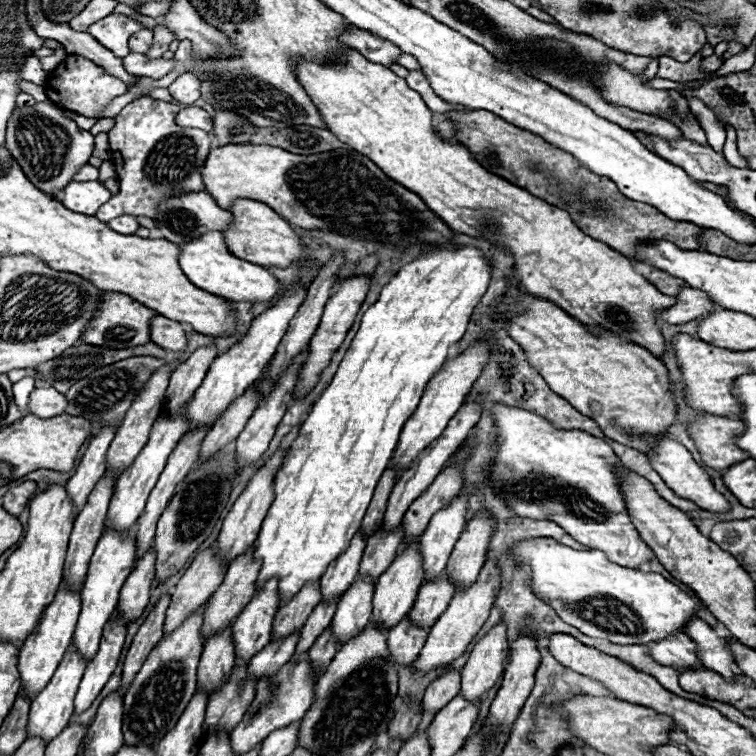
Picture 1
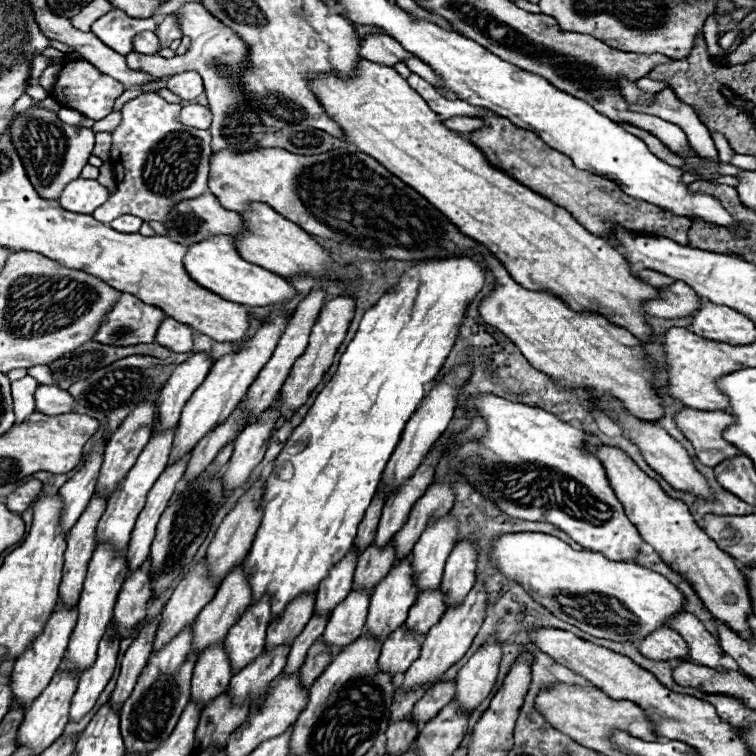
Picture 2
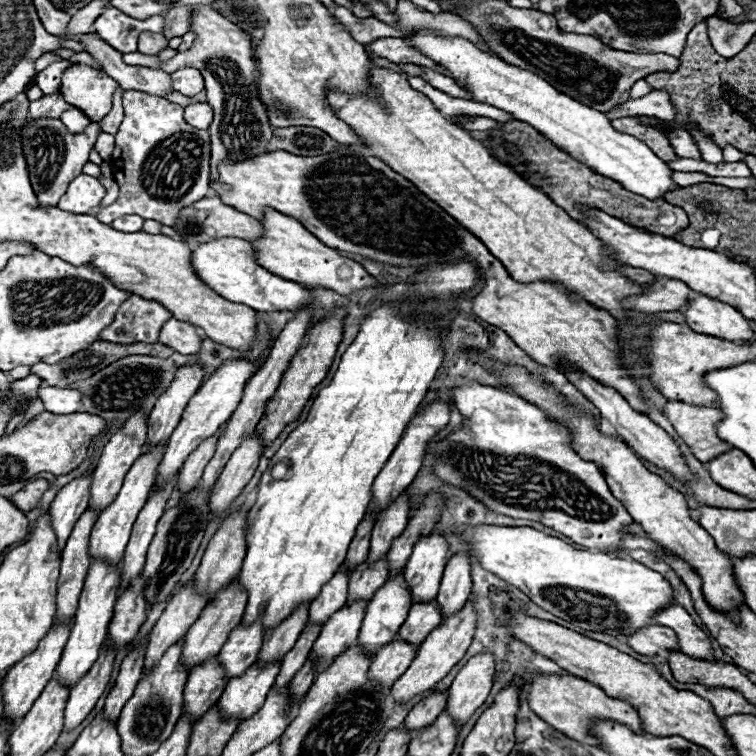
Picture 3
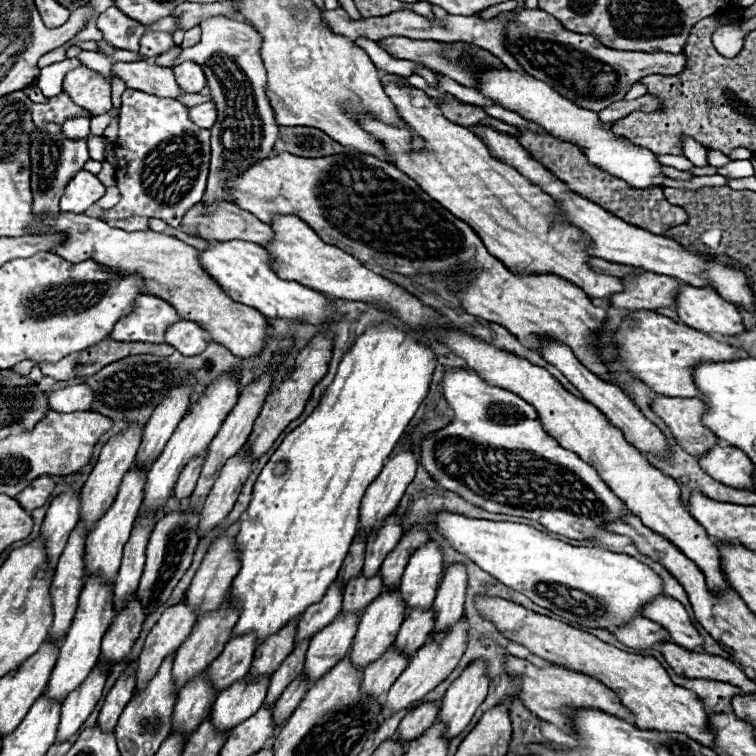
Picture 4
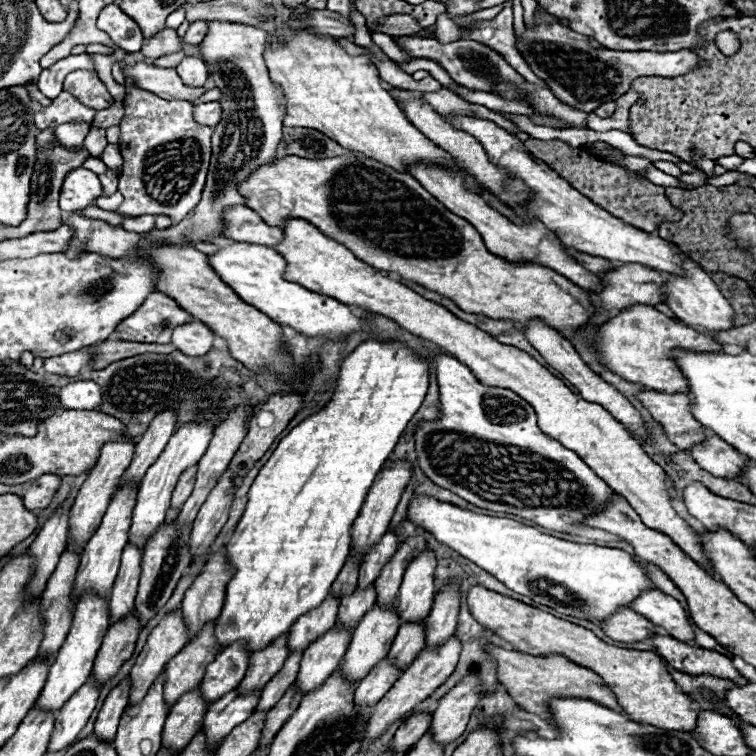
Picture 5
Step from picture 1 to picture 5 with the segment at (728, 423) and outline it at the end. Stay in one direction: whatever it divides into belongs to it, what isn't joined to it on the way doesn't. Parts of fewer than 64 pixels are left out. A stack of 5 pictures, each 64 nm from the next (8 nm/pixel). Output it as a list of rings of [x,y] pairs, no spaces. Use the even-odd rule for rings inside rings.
[[[640,392],[640,400],[646,410],[658,420],[668,438],[680,448],[690,450],[706,440],[706,428],[692,414],[692,400],[686,394],[664,394],[664,392]]]

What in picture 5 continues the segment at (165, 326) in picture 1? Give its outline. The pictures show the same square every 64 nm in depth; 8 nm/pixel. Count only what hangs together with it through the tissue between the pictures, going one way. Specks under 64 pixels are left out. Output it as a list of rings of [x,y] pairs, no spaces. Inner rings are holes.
[[[202,322],[180,324],[172,332],[172,344],[186,356],[204,356],[212,348],[214,334]]]

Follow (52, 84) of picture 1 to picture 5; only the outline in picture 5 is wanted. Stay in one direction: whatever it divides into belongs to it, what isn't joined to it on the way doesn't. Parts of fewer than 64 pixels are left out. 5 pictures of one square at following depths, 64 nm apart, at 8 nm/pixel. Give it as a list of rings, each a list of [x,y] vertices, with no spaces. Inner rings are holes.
[[[74,70],[64,80],[64,90],[74,94],[84,106],[94,110],[110,108],[114,98],[104,88],[102,80],[92,70]]]

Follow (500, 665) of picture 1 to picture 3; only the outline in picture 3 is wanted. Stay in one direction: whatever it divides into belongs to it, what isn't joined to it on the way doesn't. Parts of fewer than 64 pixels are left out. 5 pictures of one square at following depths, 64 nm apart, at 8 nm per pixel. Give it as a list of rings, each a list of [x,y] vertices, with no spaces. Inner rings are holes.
[[[476,654],[472,656],[464,668],[454,678],[452,686],[448,688],[448,712],[464,726],[468,718],[474,714],[478,706],[484,704],[492,690],[494,682],[494,656],[492,654]]]

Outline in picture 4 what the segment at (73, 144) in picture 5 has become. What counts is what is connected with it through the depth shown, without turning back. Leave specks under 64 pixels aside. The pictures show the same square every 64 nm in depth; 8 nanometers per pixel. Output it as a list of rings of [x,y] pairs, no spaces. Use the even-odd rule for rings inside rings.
[[[74,116],[62,124],[62,132],[68,138],[84,138],[84,136],[88,136],[88,126],[90,126],[90,118]]]

